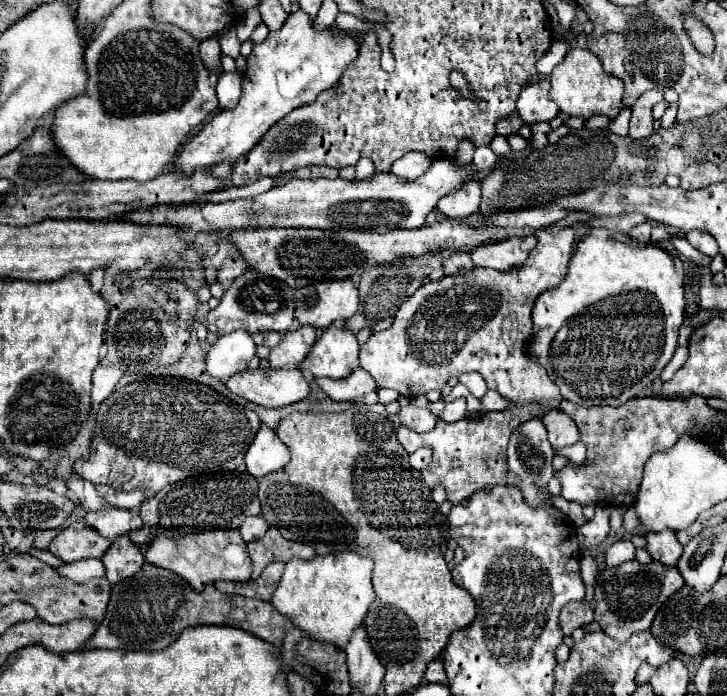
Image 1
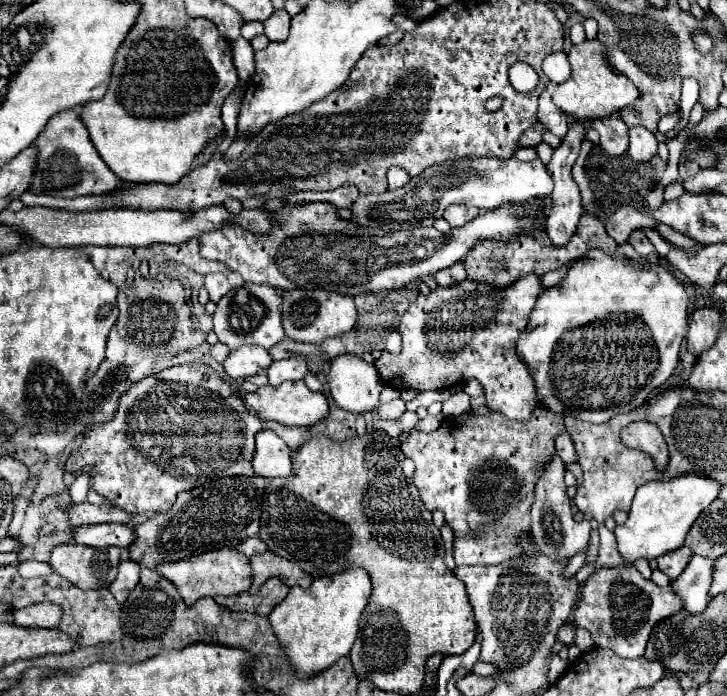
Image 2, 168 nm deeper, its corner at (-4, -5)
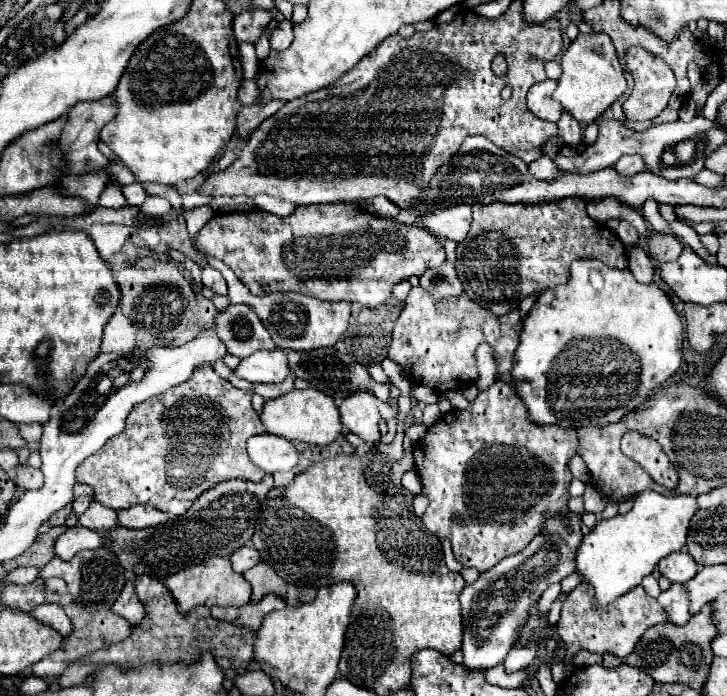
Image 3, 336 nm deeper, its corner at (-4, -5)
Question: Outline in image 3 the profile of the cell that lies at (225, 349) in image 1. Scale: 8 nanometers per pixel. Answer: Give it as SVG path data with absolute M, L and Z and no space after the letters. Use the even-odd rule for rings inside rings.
M280 349L274 351L256 351L252 357L246 357L236 367L234 375L252 383L278 383L290 373L286 353Z

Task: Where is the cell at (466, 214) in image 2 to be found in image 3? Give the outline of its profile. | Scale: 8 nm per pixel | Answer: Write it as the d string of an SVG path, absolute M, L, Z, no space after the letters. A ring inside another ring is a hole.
M462 203L462 205L452 205L434 215L424 217L422 227L428 229L438 239L452 239L460 243L470 231L470 221L472 221L470 205Z

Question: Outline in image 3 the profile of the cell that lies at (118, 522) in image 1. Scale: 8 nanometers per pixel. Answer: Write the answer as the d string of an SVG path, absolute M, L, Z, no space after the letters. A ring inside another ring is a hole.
M70 527L66 533L62 533L56 541L56 555L64 561L70 561L78 551L84 549L100 549L108 543L106 535L96 531L96 529L88 529L88 527Z

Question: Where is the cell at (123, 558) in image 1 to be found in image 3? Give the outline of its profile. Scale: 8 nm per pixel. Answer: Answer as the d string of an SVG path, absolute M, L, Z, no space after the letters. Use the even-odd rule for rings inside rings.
M128 579L120 597L116 599L116 603L112 605L114 613L118 613L120 617L124 617L128 623L138 625L144 617L144 605L138 601L136 597L136 589L134 589L134 581Z

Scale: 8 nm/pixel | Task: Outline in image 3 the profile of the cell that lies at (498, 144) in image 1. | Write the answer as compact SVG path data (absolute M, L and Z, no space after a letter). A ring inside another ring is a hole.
M542 155L540 159L532 161L532 163L528 165L528 169L534 173L536 179L552 179L556 173L560 173L558 167L554 165L554 161L552 161L548 155Z

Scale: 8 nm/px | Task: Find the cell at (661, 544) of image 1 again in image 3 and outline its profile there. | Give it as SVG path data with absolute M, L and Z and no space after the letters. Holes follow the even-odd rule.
M686 549L678 551L678 553L672 553L668 557L664 557L660 563L658 563L658 569L660 573L670 579L672 583L686 583L690 581L696 571L698 571L698 565L696 561L690 557L690 553Z

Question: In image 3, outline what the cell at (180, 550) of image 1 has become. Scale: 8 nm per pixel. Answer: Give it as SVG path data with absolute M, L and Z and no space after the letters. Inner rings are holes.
M210 557L198 565L192 565L180 573L174 573L164 579L166 587L172 589L172 595L182 613L192 611L198 605L246 605L250 601L250 585L244 581L244 575L232 569L228 557Z

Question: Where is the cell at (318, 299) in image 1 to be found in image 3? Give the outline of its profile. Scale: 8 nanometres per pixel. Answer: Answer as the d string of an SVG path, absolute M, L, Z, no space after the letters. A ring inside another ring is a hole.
M208 259L208 263L218 269L226 283L228 283L228 299L242 299L254 307L258 317L264 321L266 329L270 331L272 339L280 349L294 349L294 351L312 351L320 347L332 347L348 329L350 321L350 303L348 301L322 301L302 293L270 293L270 295L252 295L248 287L244 287L238 277L218 259Z

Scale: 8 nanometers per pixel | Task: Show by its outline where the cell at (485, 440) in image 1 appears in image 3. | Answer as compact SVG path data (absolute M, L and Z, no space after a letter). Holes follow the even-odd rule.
M494 381L486 391L478 393L478 397L468 405L468 409L464 411L450 411L438 417L438 421L428 429L426 437L422 441L416 443L414 447L414 463L416 463L416 471L422 477L422 495L428 497L428 507L422 515L424 525L428 527L428 531L432 531L436 537L448 537L452 543L452 551L456 561L462 567L474 567L480 573L492 569L496 563L500 563L504 557L510 557L512 553L520 553L520 549L524 549L534 535L540 533L544 519L556 515L556 513L564 513L564 507L568 507L568 485L570 485L570 471L568 471L568 461L570 457L576 453L578 449L578 437L576 437L576 429L562 429L558 425L536 425L528 419L528 407L524 405L524 401L514 393L510 383L504 381Z

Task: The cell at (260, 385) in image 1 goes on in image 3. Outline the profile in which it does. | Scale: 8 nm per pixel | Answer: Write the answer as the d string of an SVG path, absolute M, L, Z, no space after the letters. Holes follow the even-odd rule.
M292 389L276 401L266 401L260 411L260 421L272 435L280 435L288 441L304 441L312 445L328 445L342 433L340 413L334 399L318 389Z

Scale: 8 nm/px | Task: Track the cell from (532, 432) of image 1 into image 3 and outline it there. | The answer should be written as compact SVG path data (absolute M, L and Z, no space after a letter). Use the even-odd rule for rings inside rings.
M568 511L550 517L540 535L536 535L524 551L506 557L496 567L480 573L476 583L464 587L460 593L460 603L464 617L462 653L466 669L488 670L504 661L518 637L518 629L526 623L532 601L538 601L552 583L558 583L576 571L576 549L580 547L582 537L580 515Z

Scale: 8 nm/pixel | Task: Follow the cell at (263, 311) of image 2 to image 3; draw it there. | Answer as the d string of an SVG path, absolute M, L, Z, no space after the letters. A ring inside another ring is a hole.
M230 303L224 311L216 313L214 329L224 341L228 353L240 359L252 355L258 349L276 349L268 329L264 329L260 317L256 317L256 311L246 303Z

